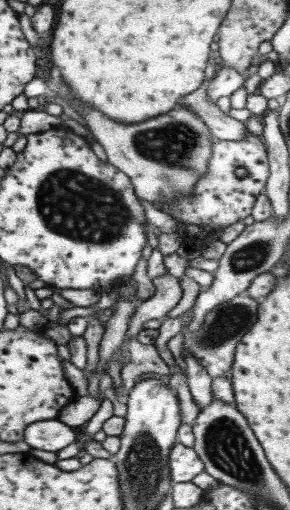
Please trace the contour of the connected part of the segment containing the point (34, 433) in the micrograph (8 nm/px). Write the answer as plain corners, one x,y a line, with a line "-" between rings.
56,419
27,425
22,440
30,447
56,453
75,441
73,428

